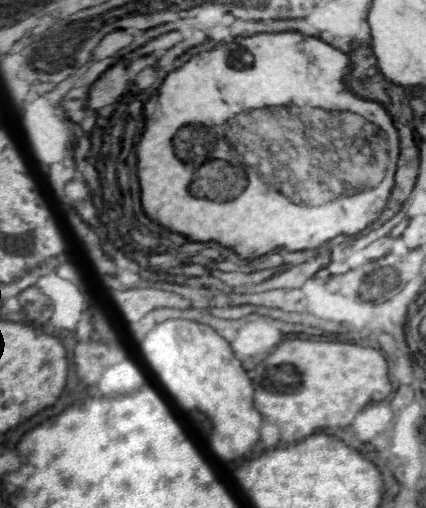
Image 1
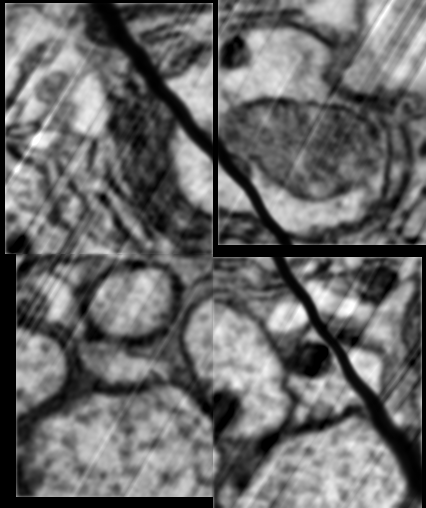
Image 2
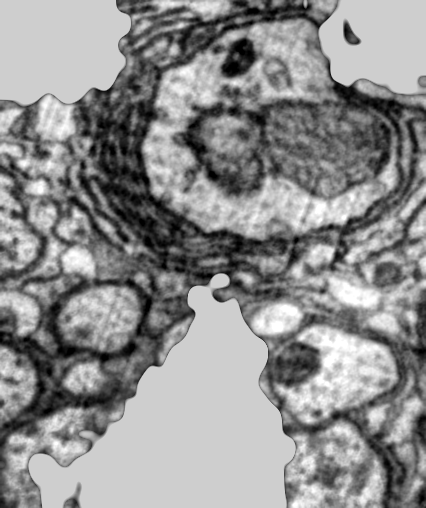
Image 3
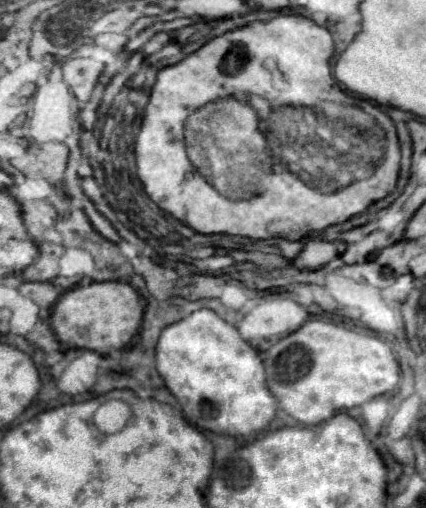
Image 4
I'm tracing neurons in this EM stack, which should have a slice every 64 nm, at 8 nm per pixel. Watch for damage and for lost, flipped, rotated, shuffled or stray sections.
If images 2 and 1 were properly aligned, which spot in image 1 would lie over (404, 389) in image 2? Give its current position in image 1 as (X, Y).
(412, 384)

